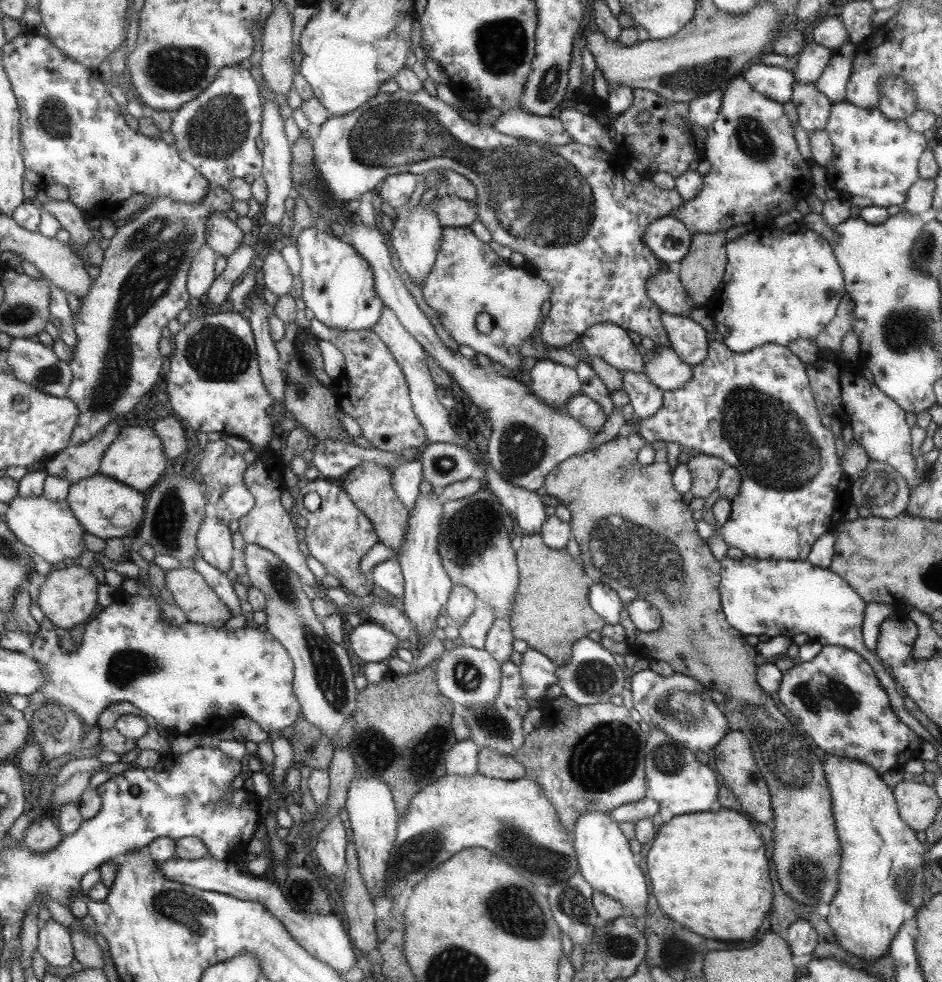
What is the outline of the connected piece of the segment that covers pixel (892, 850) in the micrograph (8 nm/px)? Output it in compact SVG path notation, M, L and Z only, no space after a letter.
M826 754L824 772L830 786L832 814L840 838L840 871L838 871L838 891L829 903L828 924L834 930L838 944L860 962L872 964L889 952L892 939L899 934L905 920L918 914L924 896L924 874L922 874L922 854L924 846L918 842L914 829L899 812L898 801L886 782L878 776L878 770L860 760Z

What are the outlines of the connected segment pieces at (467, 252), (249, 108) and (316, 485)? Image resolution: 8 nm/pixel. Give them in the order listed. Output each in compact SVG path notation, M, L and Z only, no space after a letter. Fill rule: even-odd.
M446 227L443 228L442 248L436 259L435 268L424 281L421 290L428 306L438 314L442 326L459 346L470 346L477 353L486 355L492 362L501 362L504 369L514 371L520 364L518 350L536 328L542 302L550 300L553 289L543 278L534 278L528 272L520 270L520 267L508 266L506 258L500 258L496 252L492 252L488 243L482 243L470 227ZM478 314L490 314L492 317L493 327L490 333L478 331Z
M243 64L223 68L211 86L195 100L180 108L173 118L171 132L180 156L208 180L225 188L233 179L253 179L262 170L262 154L256 146L262 120L262 98L256 80Z
M317 478L313 481L306 480L293 493L296 510L302 515L304 525L305 542L311 555L324 565L327 573L340 581L340 586L350 596L359 600L372 594L375 581L371 580L360 571L360 560L364 554L379 542L379 535L371 519L354 506L351 497L335 483L329 482L327 478ZM308 492L317 492L321 496L319 509L309 514L304 509L304 496Z

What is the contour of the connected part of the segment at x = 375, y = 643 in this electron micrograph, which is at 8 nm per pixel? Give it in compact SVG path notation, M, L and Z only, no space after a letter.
M367 622L353 628L348 636L348 644L354 650L354 654L366 664L386 662L386 658L396 650L398 638L381 625Z

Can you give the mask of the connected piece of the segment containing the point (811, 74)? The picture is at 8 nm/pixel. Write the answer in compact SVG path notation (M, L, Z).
M812 42L806 45L801 52L798 65L794 67L794 72L792 72L795 82L815 83L822 75L822 71L828 68L828 63L834 55L833 49Z

